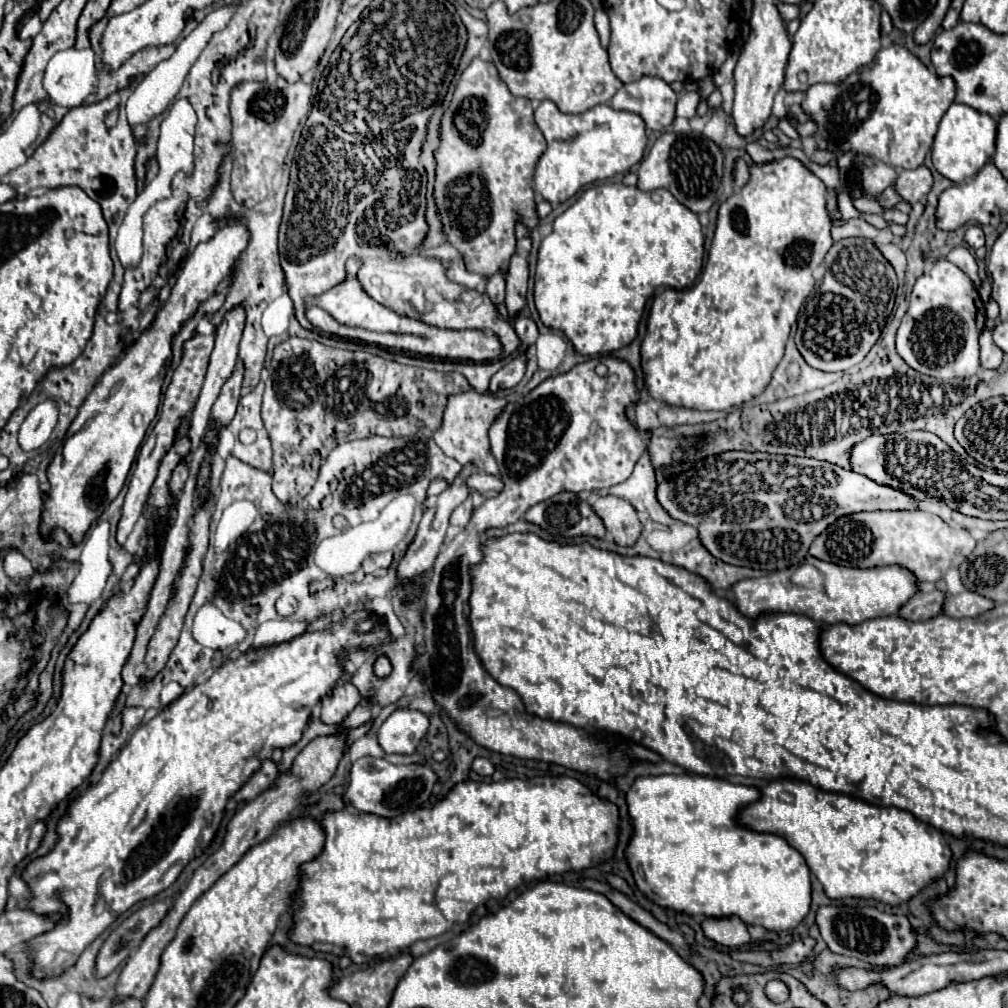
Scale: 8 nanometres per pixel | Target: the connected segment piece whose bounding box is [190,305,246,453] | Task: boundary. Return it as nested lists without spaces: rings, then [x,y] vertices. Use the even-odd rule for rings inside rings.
[[[236,305],[234,309],[230,309],[222,323],[218,325],[216,329],[216,345],[214,345],[214,351],[210,355],[210,365],[208,365],[208,373],[206,373],[206,379],[204,379],[204,385],[202,385],[202,391],[200,391],[200,397],[192,409],[192,415],[190,415],[190,439],[192,439],[192,453],[196,451],[196,447],[200,445],[200,439],[206,431],[206,425],[208,425],[208,415],[210,415],[210,409],[216,401],[216,397],[220,395],[220,387],[224,385],[224,381],[232,375],[232,369],[236,365],[236,359],[238,359],[238,345],[240,345],[240,337],[242,337],[242,331],[244,331],[244,319],[246,319],[246,311],[242,305]]]

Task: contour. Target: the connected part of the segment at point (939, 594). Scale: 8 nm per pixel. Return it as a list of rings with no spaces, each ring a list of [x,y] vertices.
[[[918,591],[904,607],[902,607],[902,617],[910,619],[910,621],[922,621],[922,619],[932,619],[932,617],[938,617],[942,615],[942,609],[944,609],[944,603],[948,599],[948,593],[944,591],[930,591],[930,593],[924,593],[924,591]]]

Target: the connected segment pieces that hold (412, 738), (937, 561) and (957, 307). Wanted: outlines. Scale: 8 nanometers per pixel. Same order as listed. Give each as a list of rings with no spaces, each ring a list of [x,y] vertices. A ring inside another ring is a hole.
[[[396,709],[380,727],[378,743],[392,755],[414,755],[428,733],[428,717],[420,711]]]
[[[862,511],[862,513],[852,513],[836,519],[826,531],[822,531],[814,543],[810,545],[810,555],[828,561],[834,565],[844,565],[844,567],[880,567],[880,565],[902,565],[910,569],[920,583],[936,583],[946,575],[950,567],[958,567],[972,551],[974,551],[976,541],[966,533],[966,531],[956,531],[950,525],[946,525],[938,515],[926,513],[926,511]]]
[[[938,259],[934,267],[922,273],[912,289],[910,307],[896,335],[900,357],[918,373],[950,379],[972,377],[980,369],[978,337],[986,323],[986,307],[960,267],[948,259]]]

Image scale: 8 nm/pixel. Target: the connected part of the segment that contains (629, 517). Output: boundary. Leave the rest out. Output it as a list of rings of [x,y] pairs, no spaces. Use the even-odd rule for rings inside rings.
[[[606,495],[594,503],[594,511],[602,517],[606,529],[618,545],[634,545],[642,533],[636,509],[622,497]]]

